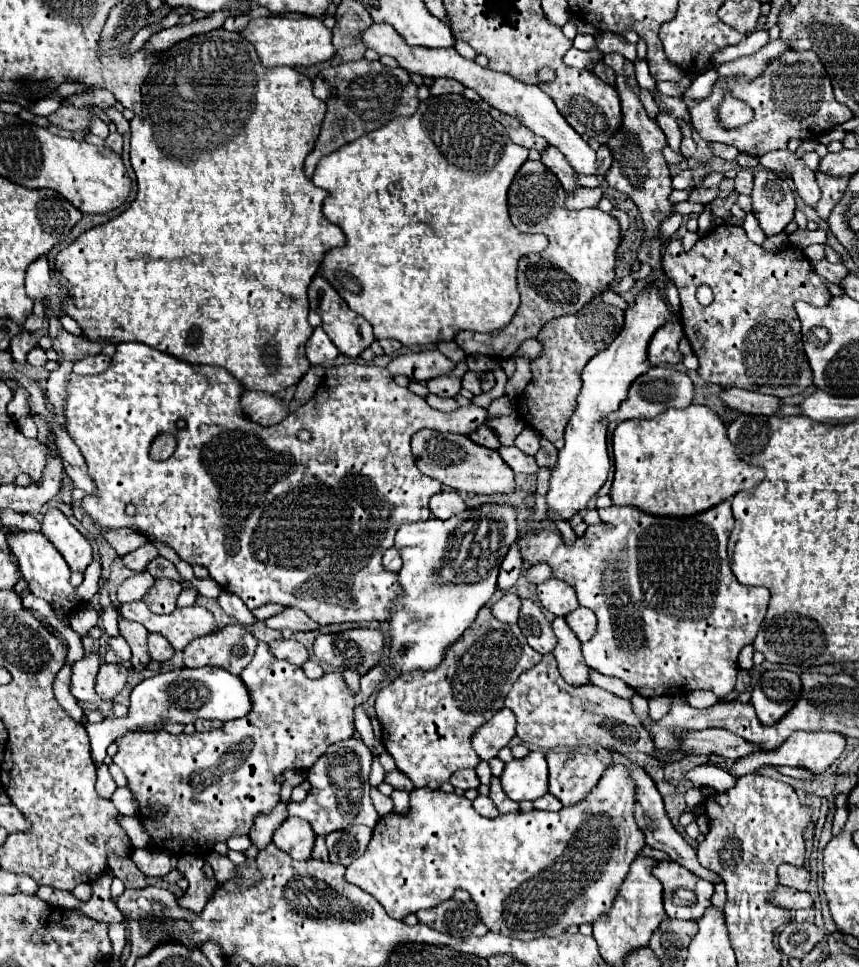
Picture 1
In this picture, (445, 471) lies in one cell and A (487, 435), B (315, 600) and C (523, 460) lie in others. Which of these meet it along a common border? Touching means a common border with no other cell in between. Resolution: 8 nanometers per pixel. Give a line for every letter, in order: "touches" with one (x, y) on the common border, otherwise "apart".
A: touches (481, 445)
B: touches (412, 457)
C: touches (505, 462)

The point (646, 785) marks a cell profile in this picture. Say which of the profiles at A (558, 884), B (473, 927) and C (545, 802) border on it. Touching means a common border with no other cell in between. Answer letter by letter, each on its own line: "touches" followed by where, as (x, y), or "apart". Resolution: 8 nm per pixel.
A: touches (635, 801)
B: apart
C: apart

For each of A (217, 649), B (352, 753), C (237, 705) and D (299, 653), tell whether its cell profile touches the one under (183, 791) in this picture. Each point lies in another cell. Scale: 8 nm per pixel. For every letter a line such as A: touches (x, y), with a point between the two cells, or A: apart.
A: touches (251, 658)
B: touches (327, 748)
C: touches (251, 699)
D: touches (281, 659)

